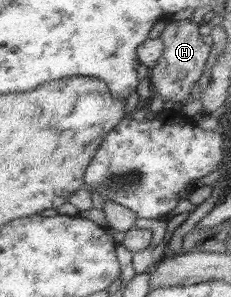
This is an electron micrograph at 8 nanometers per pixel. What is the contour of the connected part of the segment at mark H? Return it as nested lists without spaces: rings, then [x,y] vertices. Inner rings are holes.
[[[187,19],[180,21],[170,20],[170,23],[165,26],[159,38],[163,41],[164,51],[161,58],[149,69],[148,79],[151,82],[151,87],[157,91],[159,97],[163,97],[165,101],[172,100],[174,103],[181,103],[183,106],[188,103],[191,87],[198,82],[205,69],[205,62],[211,54],[211,47],[203,41],[203,36],[199,33],[199,24]]]

